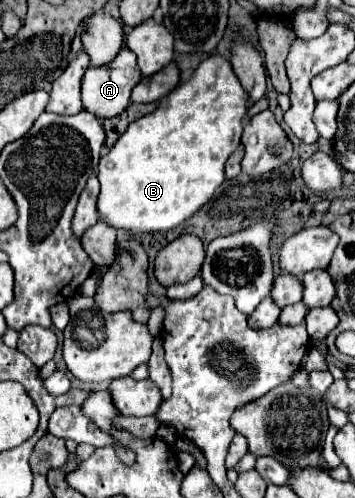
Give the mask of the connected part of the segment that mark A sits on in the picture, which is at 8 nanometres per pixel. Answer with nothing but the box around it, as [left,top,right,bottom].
[82,47,142,119]

